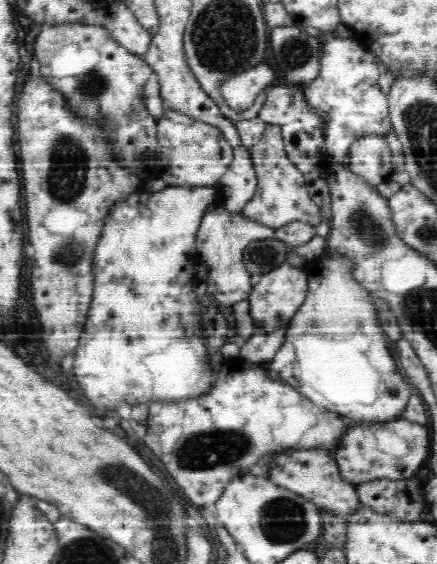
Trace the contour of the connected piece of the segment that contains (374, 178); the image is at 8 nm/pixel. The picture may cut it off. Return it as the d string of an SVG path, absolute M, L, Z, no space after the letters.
M384 135L360 136L349 148L349 165L357 176L362 176L372 187L387 182L392 176L390 146Z

